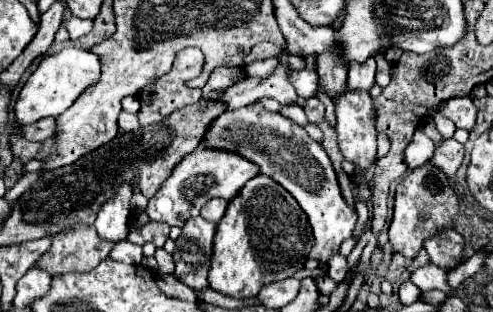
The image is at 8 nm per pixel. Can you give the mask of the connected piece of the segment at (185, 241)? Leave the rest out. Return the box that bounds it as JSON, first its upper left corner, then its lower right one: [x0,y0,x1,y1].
[175,216,215,292]

